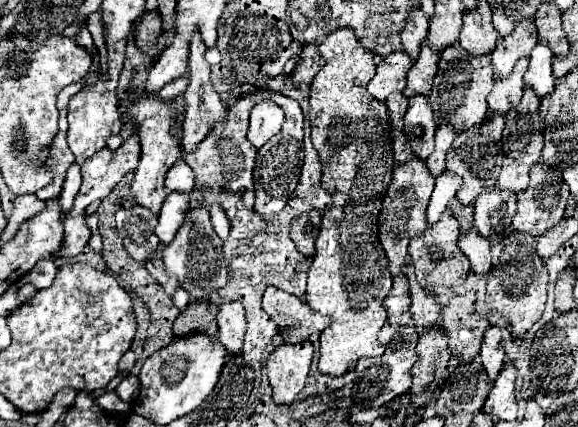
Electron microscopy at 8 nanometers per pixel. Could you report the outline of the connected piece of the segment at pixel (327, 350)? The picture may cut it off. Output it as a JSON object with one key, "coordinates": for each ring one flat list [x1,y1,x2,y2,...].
{"coordinates":[[339,28,329,34,323,44,319,44,319,54,325,58,325,66,317,72,309,90,309,120,311,120,311,142,317,148,321,170,323,170,323,188,333,196,333,204,323,212,321,230,315,240,317,252,313,264,309,268,309,284,307,284,307,304,331,318,331,324,321,332,321,356,319,370,327,376,343,376,353,370,363,356,381,356,385,352,377,334,387,322,387,312,383,308,383,300,387,298,393,276,389,270,389,262,385,258,385,250,381,242,377,242,377,216,381,212,381,200,385,198,387,186,393,174,393,150,389,148,389,114,387,104,377,102,377,98,369,96,367,82,375,76,377,64,375,54,361,46,355,32,351,28]]}

